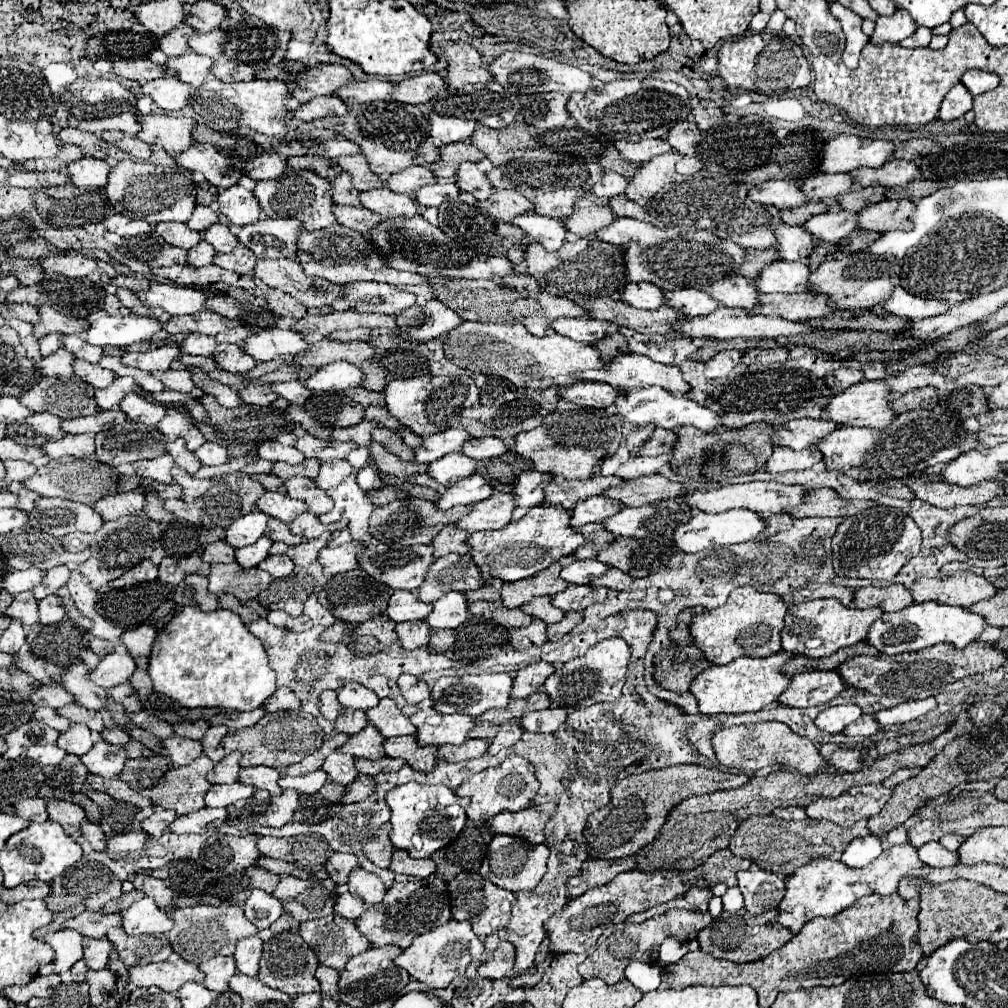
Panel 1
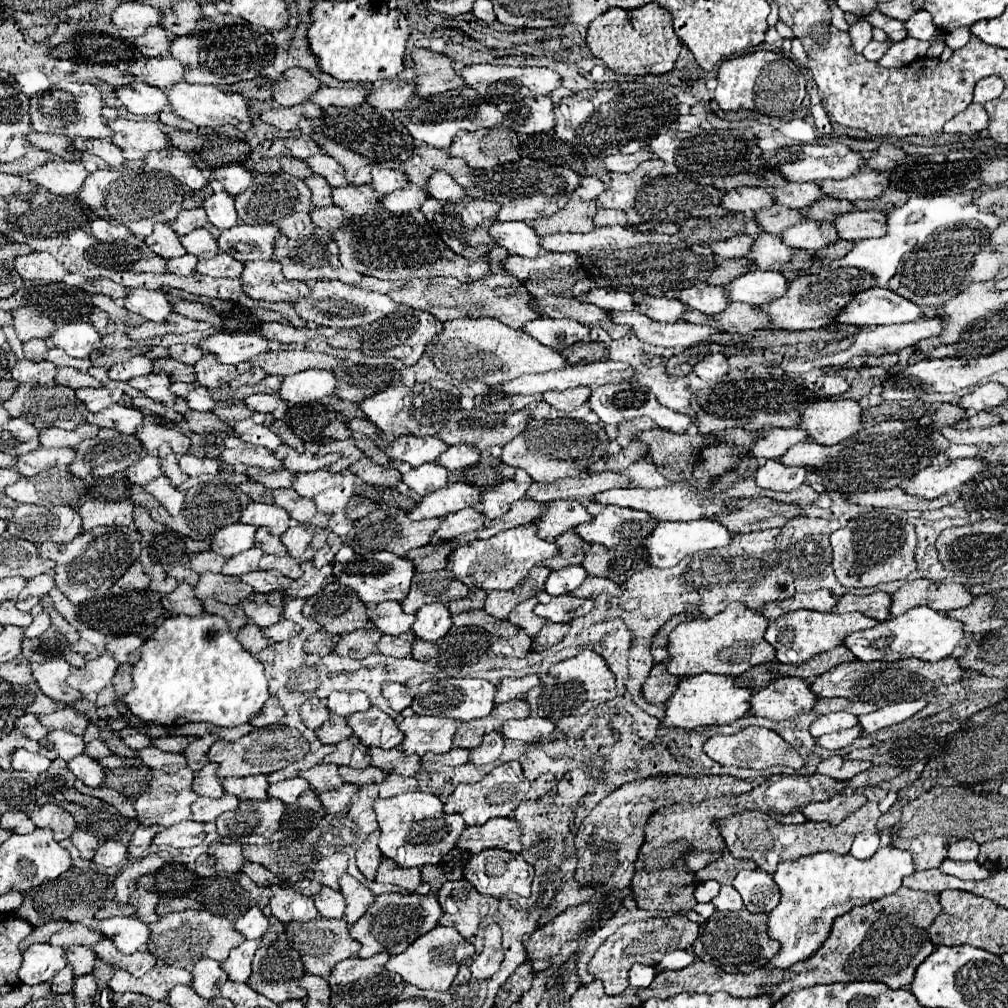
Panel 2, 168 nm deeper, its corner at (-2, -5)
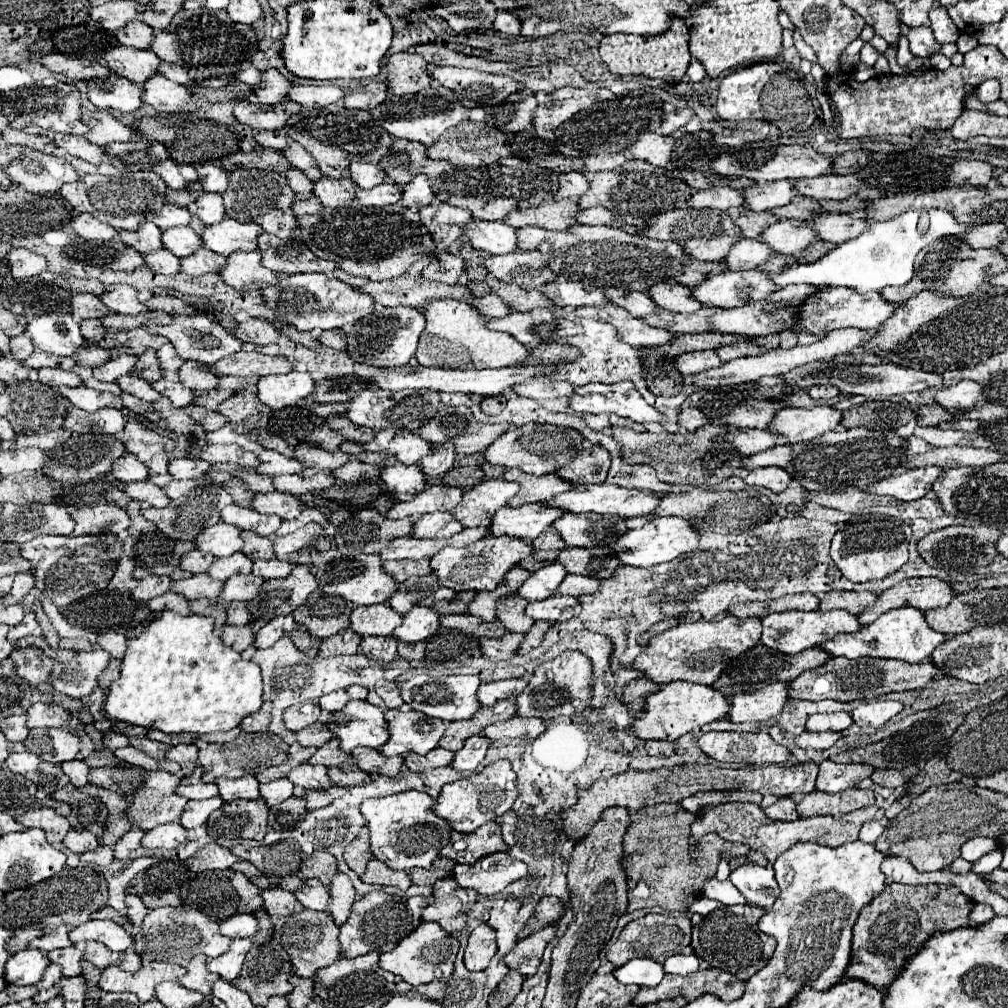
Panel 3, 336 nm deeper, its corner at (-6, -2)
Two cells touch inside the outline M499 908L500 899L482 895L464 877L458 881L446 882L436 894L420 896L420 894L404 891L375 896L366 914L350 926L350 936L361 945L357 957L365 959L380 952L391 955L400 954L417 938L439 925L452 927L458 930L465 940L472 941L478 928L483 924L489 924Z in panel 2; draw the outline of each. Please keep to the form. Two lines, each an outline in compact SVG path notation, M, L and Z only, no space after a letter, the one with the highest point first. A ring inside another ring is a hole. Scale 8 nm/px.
M466 877L446 882L436 895L443 911L439 925L458 930L469 941L480 926L492 921L500 908L500 899L482 895Z
M404 891L375 896L366 914L350 926L350 936L361 945L357 957L366 959L380 952L400 954L417 938L439 926L442 916L443 911L435 893L420 896L420 894Z

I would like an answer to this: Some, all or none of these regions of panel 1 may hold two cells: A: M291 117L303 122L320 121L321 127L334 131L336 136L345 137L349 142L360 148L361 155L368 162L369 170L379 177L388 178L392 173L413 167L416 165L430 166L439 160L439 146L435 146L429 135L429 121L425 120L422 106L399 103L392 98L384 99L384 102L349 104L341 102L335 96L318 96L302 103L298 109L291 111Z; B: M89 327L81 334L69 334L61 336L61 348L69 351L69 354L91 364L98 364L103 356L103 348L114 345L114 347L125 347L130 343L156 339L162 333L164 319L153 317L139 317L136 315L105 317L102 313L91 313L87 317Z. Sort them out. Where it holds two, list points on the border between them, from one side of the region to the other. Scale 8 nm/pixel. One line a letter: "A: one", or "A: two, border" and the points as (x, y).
A: two, border (347, 106), (344, 114), (327, 115), (320, 121)
B: two, border (79, 334), (86, 342), (102, 348)

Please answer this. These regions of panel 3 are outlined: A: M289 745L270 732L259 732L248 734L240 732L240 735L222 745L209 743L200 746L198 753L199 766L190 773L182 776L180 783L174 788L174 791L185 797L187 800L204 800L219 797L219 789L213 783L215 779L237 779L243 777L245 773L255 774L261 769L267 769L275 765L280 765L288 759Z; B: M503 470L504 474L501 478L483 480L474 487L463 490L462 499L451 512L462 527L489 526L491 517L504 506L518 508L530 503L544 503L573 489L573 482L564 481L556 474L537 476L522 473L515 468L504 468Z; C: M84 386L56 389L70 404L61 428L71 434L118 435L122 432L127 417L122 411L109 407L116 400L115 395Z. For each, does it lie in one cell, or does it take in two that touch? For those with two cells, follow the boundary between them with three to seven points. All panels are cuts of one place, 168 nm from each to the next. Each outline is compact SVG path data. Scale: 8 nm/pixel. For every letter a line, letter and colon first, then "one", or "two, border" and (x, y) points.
A: two, border (199, 766), (203, 769), (202, 780), (204, 782), (212, 782)
B: two, border (501, 478), (513, 481), (518, 486), (517, 491), (506, 502), (507, 505)
C: two, border (70, 405), (75, 405), (88, 411), (108, 406)

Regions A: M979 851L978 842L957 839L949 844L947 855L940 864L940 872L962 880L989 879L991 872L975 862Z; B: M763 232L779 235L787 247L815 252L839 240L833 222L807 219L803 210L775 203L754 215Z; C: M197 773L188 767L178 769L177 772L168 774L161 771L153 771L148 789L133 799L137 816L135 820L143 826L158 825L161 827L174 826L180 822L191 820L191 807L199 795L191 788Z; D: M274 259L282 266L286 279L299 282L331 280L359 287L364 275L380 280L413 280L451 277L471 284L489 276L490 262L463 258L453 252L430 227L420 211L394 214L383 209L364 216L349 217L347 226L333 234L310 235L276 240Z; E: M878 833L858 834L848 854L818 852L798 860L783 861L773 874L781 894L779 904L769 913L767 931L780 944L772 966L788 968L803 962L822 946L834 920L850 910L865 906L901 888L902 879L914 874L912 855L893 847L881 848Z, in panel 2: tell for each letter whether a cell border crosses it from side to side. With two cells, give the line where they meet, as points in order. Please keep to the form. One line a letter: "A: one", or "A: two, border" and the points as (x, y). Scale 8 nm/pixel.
A: two, border (946, 856), (952, 859), (974, 861)
B: two, border (806, 219), (785, 228), (778, 234)
C: one
D: two, border (331, 235), (338, 246), (339, 261), (344, 266), (357, 270), (363, 275)
E: two, border (880, 848), (866, 859), (858, 859), (848, 853)

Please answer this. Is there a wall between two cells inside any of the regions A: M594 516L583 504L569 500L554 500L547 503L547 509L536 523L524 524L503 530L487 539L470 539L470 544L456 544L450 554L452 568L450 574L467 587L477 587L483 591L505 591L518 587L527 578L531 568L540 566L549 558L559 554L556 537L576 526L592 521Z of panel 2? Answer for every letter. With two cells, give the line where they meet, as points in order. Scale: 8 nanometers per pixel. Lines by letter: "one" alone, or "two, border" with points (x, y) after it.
A: two, border (536, 523), (537, 533), (542, 538), (554, 541)

